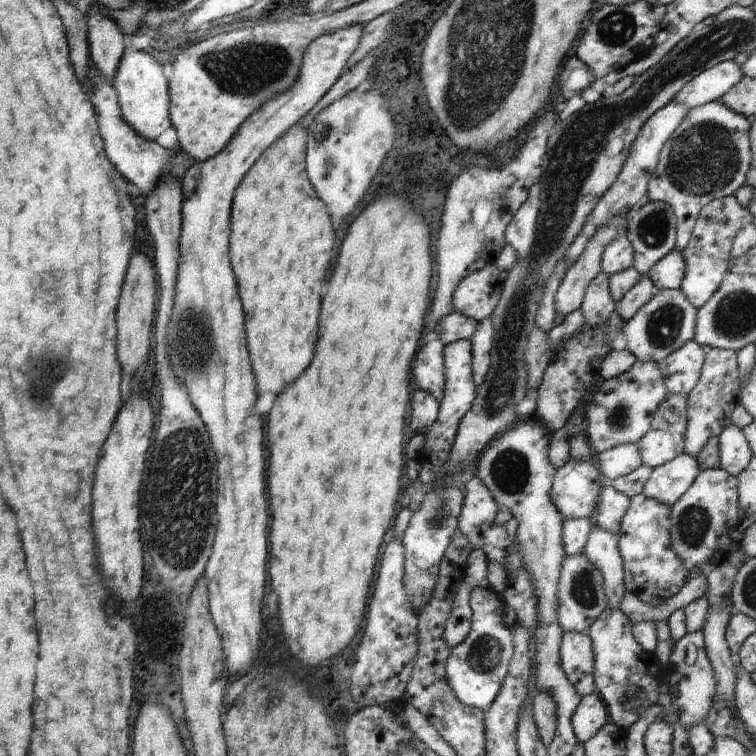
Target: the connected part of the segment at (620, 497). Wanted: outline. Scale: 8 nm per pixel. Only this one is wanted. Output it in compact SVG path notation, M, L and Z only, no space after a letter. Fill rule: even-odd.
M604 481L599 502L589 520L592 525L596 524L603 530L617 534L630 502L630 497L625 496L622 492L614 489L607 481Z

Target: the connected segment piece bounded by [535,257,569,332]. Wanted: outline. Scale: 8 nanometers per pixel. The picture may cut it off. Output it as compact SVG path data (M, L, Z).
M563 257L554 268L550 279L543 288L541 300L538 302L538 311L535 322L541 330L549 332L555 326L555 293L558 291L562 280L565 278L566 272L569 271L568 264Z

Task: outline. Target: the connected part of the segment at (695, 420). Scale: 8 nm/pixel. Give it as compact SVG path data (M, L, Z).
M709 348L696 387L687 395L687 428L684 434L683 453L694 459L701 454L708 440L718 437L731 425L731 412L740 404L741 379L734 352Z

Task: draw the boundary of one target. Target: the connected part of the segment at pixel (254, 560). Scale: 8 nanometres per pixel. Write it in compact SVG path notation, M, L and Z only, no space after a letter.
M351 25L332 33L324 34L314 40L306 48L302 60L301 72L298 81L290 91L274 96L256 112L252 112L234 132L230 142L216 156L204 162L195 161L186 169L181 181L182 189L182 234L180 234L178 256L178 272L176 272L176 286L174 288L174 306L170 324L166 328L166 346L172 364L174 376L180 380L184 390L188 390L196 412L204 420L210 442L216 452L218 464L218 532L212 548L212 556L206 564L206 586L208 586L208 608L210 616L216 624L216 630L222 640L226 672L242 674L246 672L252 662L258 658L258 644L260 644L260 630L262 630L262 596L266 588L266 528L268 528L268 508L266 500L262 498L266 492L266 468L264 468L264 434L262 434L262 420L256 406L256 382L250 368L250 356L246 350L246 334L244 334L244 312L238 298L238 284L230 266L230 250L228 250L228 236L230 236L230 210L232 200L242 176L254 166L258 156L262 154L274 140L284 136L294 124L318 106L319 101L326 92L340 79L342 70L352 53L358 47L362 29L366 25Z

